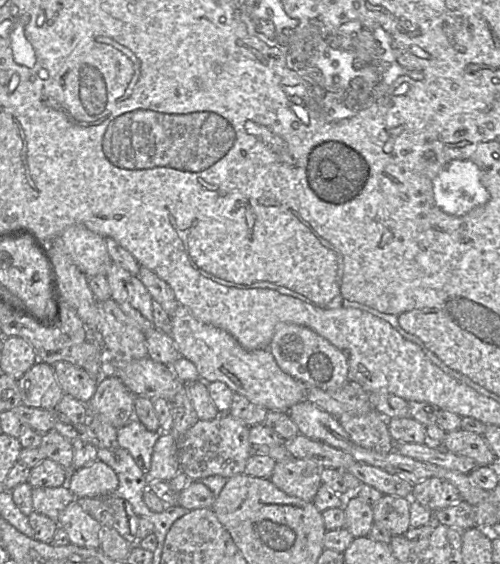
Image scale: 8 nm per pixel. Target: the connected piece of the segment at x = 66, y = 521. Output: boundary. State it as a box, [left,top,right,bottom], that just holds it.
[57,500,102,548]

